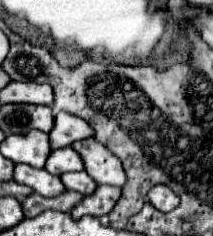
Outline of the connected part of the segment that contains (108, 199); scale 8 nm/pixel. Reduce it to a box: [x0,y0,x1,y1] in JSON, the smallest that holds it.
[70,185,120,219]

